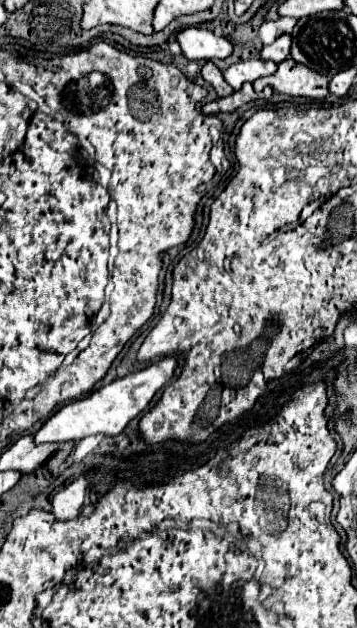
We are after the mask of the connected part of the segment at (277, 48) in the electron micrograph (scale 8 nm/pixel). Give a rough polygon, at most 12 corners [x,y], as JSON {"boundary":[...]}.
{"boundary":[[290,36],[276,38],[274,44],[264,46],[262,60],[280,64],[290,56]]}

